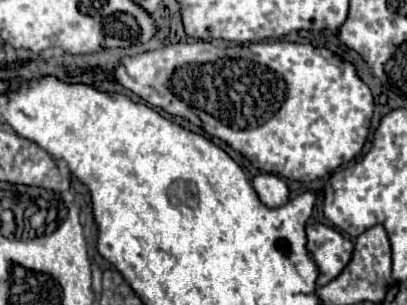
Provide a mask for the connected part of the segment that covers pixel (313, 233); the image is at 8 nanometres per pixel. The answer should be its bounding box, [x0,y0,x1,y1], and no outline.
[306,222,354,286]

